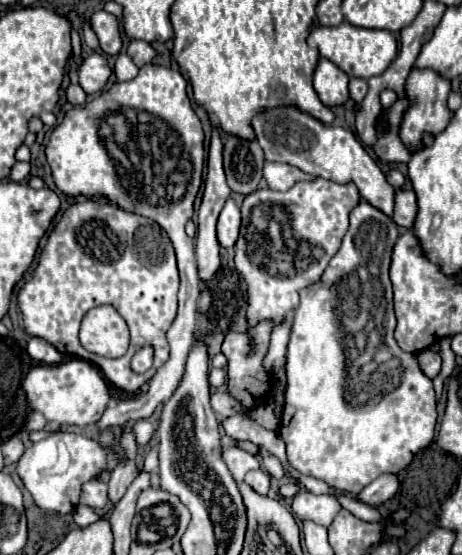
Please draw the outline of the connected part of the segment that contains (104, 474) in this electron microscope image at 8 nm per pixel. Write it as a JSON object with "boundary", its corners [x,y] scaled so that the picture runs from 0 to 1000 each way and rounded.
{"boundary":[[[221,847],[208,861],[190,865],[177,876],[173,908],[186,908],[203,919],[221,915],[234,905],[234,865],[238,865],[238,847]]]}

